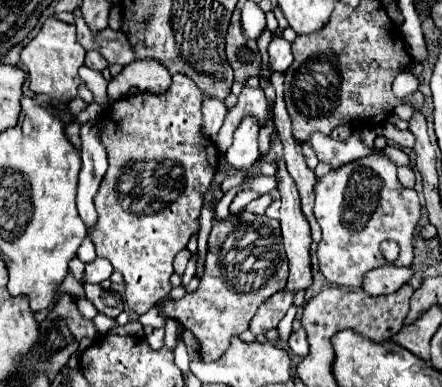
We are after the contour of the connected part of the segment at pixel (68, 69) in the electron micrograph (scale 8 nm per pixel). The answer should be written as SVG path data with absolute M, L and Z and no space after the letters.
M55 16L47 18L39 34L21 50L21 62L29 72L29 82L31 82L29 88L37 96L43 94L61 104L67 104L77 96L77 86L81 82L77 70L79 66L83 66L83 60L85 60L85 48L77 42L75 26L65 24Z

